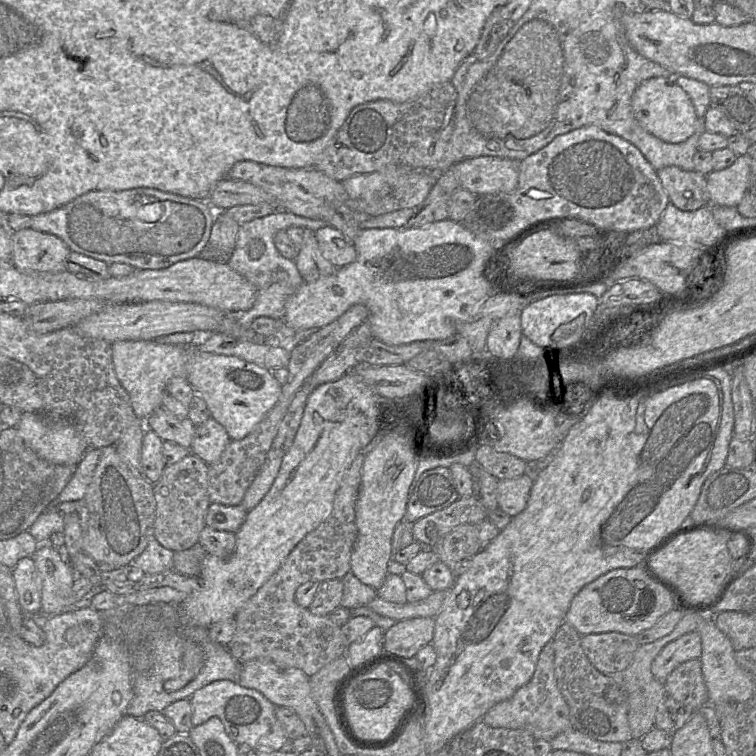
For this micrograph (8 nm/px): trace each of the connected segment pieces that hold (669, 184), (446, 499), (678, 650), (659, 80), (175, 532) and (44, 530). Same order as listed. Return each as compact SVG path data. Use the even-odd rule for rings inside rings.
M668 166L657 172L670 202L683 211L695 211L710 204L707 175L697 171L685 171L677 166Z
M449 468L427 470L421 474L410 494L404 520L413 524L446 508L459 497Z
M697 631L682 635L668 643L656 656L651 665L652 674L664 683L674 669L691 659L700 659L701 653L701 636Z
M654 77L643 81L634 91L631 105L640 125L666 143L684 142L697 129L698 117L692 100L673 77Z
M190 452L182 460L166 465L161 478L154 485L156 515L154 536L165 548L174 552L186 550L198 544L201 531L206 527L209 508L208 465Z
M69 501L44 510L29 527L30 534L39 543L48 542L54 533L64 532L65 515L77 512L80 501Z

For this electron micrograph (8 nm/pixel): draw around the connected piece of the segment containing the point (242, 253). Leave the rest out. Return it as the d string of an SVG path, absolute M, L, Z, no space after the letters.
M277 210L272 214L253 219L240 226L236 247L227 264L257 289L257 297L253 306L239 315L242 323L248 324L250 327L251 322L260 316L283 320L288 299L300 288L304 281L295 261L282 256L276 248L274 236L279 230L287 230L292 226L315 232L321 228L318 220L298 216L287 210Z

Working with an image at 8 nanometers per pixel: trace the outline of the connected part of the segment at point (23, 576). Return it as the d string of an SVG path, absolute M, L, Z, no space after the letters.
M32 557L21 558L12 568L19 604L25 614L41 612L40 575Z

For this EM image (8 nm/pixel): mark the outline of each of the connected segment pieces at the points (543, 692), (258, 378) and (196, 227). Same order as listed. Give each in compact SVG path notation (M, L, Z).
M552 640L542 649L531 680L519 688L510 699L491 707L482 720L487 725L495 728L527 731L535 740L550 741L559 734L572 730L568 704L558 689L555 680Z
M189 345L186 378L206 402L211 417L227 431L231 440L247 436L278 401L282 386L272 370L241 359L199 351Z
M154 188L122 191L94 190L50 212L31 217L31 228L63 240L71 251L107 264L125 263L135 269L159 270L198 257L207 245L216 211L206 200L194 199Z

